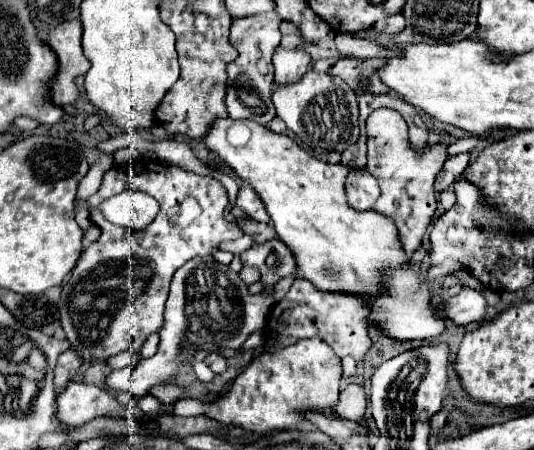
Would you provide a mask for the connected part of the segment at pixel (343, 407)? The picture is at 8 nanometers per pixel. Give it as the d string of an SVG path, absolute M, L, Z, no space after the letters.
M347 384L341 388L339 392L339 402L335 404L335 412L347 420L355 420L355 422L361 422L363 420L363 414L365 414L365 408L367 408L367 396L365 396L365 390L363 386L357 386L357 384Z

